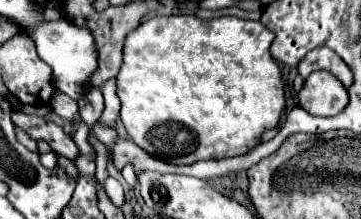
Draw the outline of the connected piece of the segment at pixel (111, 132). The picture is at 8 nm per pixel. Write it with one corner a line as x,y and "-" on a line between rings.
99,125
93,127
93,133
95,133
95,137
97,137
99,141
103,141
107,147
113,147
115,141
117,141
117,137
119,137
119,133
117,133
115,129
103,129
103,127
99,127

